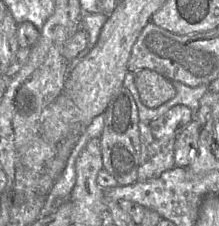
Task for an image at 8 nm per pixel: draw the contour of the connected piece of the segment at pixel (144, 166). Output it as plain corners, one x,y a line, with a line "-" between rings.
139,121
141,154
137,181
159,177
175,167
174,143
176,138
156,139
151,132
150,122

